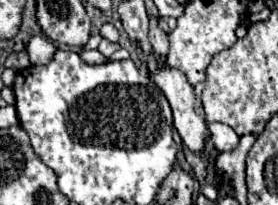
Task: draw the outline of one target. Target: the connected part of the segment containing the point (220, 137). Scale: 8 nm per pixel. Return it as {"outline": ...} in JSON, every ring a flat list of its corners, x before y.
{"outline":[[210,123,208,129,210,129,208,143,216,151,232,151,238,145,238,141,240,141,240,137,236,135,236,131,232,127,224,125,224,123]]}

